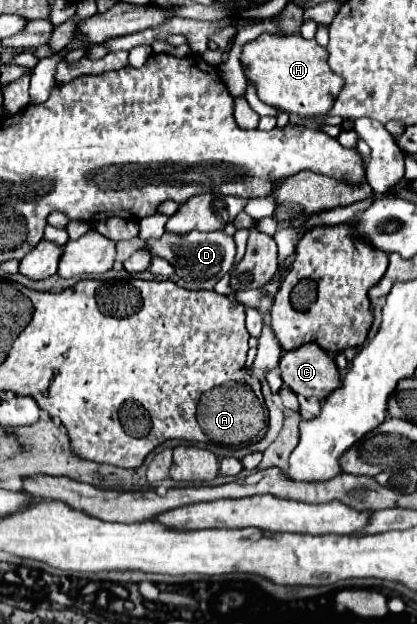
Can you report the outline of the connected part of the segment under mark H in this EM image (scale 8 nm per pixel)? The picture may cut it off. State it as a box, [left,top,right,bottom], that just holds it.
[241,34,343,120]

